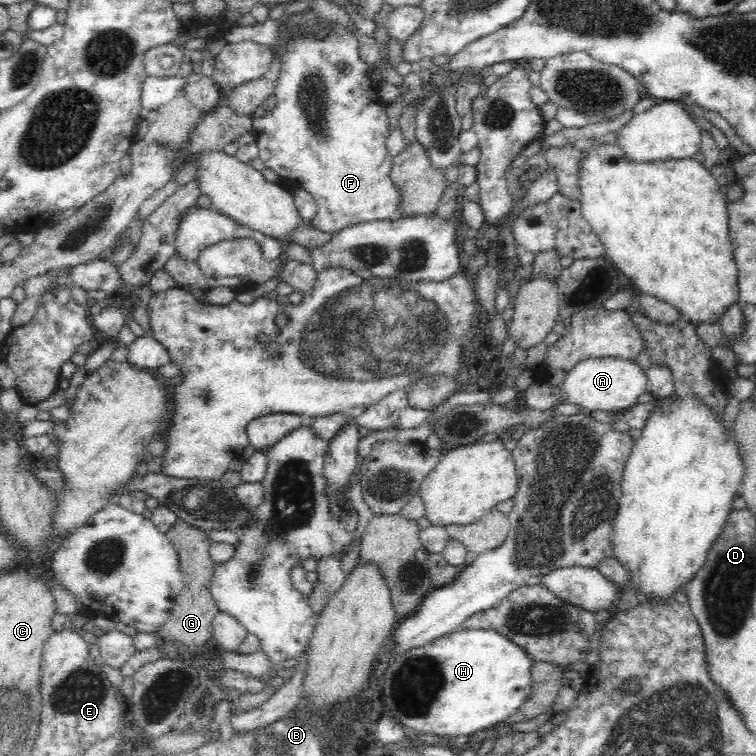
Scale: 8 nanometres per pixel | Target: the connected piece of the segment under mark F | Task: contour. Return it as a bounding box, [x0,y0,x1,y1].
[250,24,401,233]

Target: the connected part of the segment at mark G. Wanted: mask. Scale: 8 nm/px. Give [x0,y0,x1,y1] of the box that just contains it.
[156,518,219,652]

